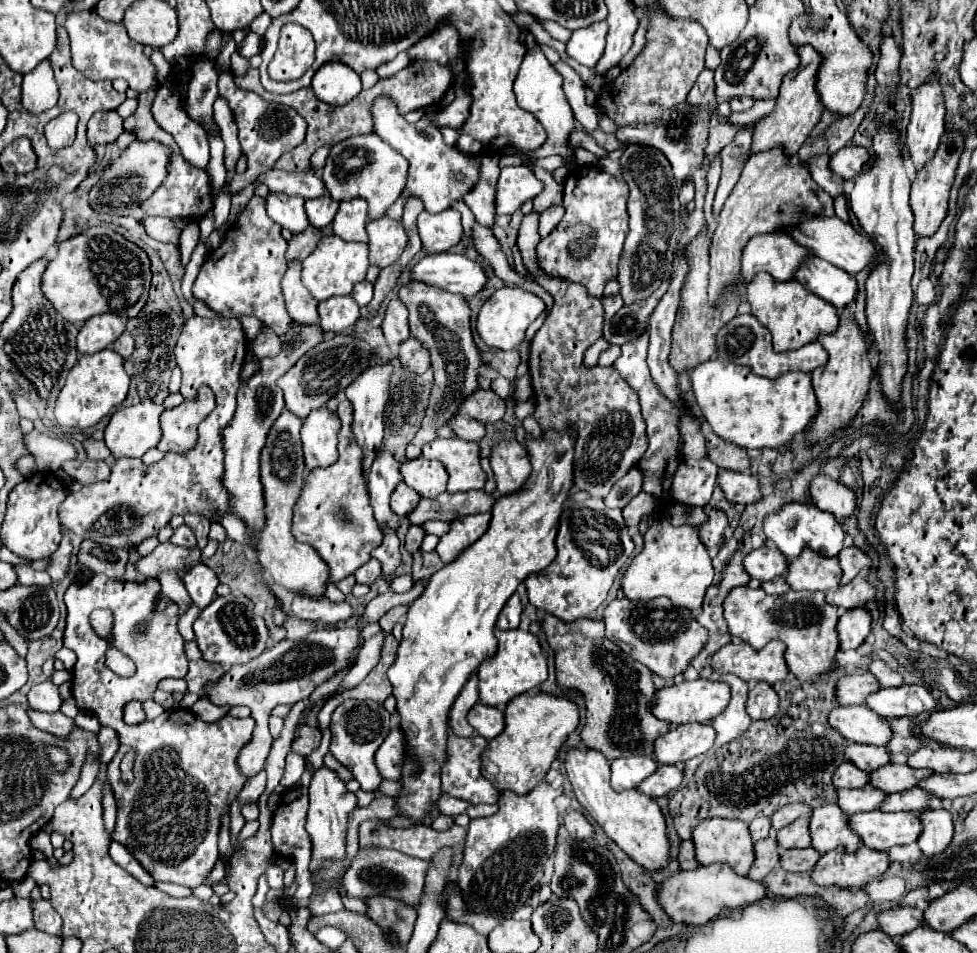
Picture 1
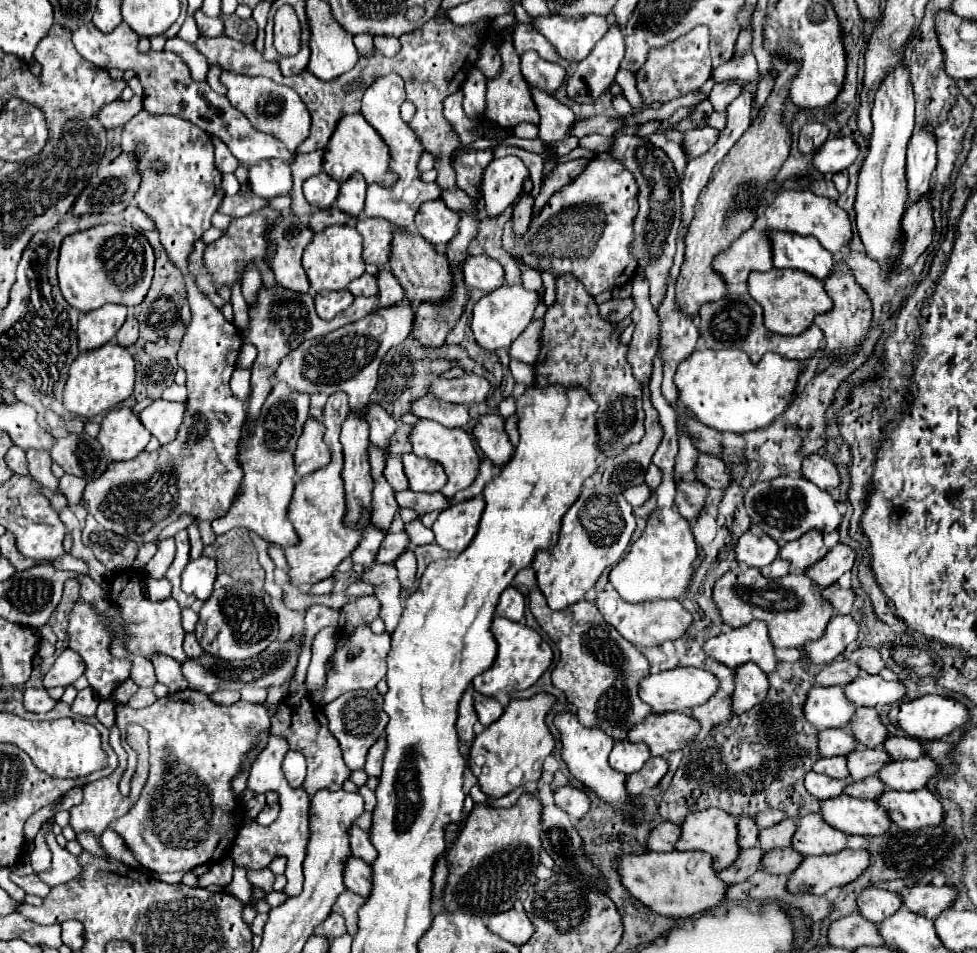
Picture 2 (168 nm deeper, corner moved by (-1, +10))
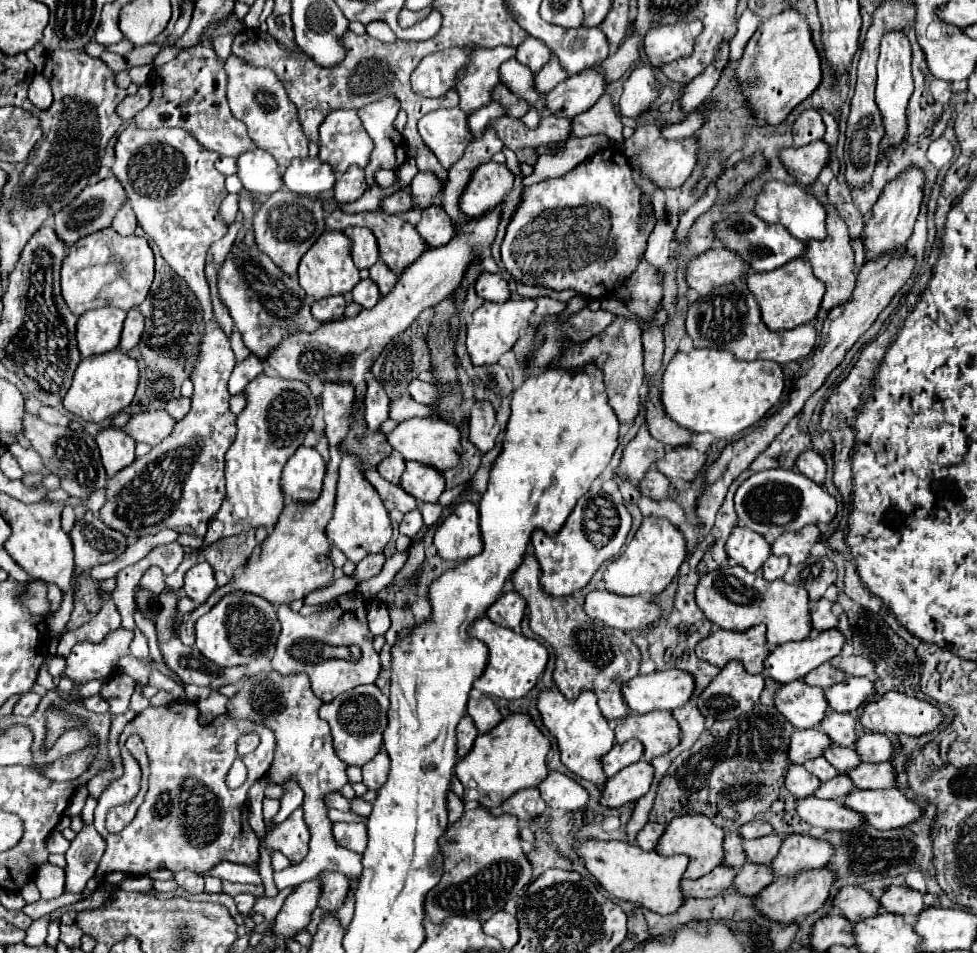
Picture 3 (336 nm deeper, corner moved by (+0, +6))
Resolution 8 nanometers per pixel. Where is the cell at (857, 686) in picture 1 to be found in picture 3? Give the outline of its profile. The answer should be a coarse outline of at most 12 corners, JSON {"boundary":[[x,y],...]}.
{"boundary":[[824,663],[804,677],[804,683],[830,689],[846,675]]}

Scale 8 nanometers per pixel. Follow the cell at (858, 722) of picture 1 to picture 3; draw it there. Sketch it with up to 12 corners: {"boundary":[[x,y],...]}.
{"boundary":[[782,685],[774,703],[796,729],[820,727],[824,691]]}

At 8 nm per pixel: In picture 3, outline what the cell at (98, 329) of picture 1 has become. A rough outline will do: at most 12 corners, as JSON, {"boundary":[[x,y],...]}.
{"boundary":[[102,307],[78,319],[82,357],[118,347],[126,311]]}

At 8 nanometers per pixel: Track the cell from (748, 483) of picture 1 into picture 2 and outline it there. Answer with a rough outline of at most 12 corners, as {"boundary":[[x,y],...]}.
{"boundary":[[699,453],[695,479],[707,487],[729,487],[727,465]]}

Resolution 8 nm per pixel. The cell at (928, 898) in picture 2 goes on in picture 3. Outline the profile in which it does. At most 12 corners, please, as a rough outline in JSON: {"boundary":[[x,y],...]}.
{"boundary":[[888,887],[880,905],[914,921],[924,895],[910,887]]}

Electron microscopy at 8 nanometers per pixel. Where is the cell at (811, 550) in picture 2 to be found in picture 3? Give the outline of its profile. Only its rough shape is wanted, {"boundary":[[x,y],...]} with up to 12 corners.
{"boundary":[[816,525],[782,533],[772,543],[774,555],[788,555],[800,565],[822,537]]}

